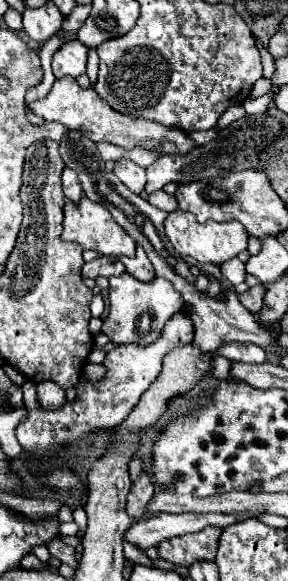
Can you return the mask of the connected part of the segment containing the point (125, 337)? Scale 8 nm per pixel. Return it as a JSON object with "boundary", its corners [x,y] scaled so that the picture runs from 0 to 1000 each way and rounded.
{"boundary":[[[431,468],[431,475],[382,478],[382,540],[361,551],[354,571],[375,575],[403,592],[479,589],[507,596],[549,582],[569,554],[625,530],[625,506],[597,496],[597,489],[583,489],[583,482],[542,475],[542,482],[500,489],[465,475],[444,475],[444,468]]]}

